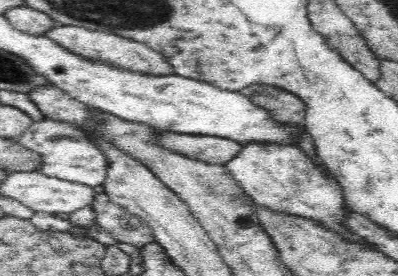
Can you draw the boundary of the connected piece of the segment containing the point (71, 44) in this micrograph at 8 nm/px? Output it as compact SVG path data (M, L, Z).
M58 24L53 26L48 32L45 32L44 36L60 43L61 47L68 49L70 52L87 57L89 60L101 60L101 62L111 64L117 68L157 76L175 74L169 62L157 50L151 49L148 45L139 41L119 37L114 33L103 33L77 26Z

